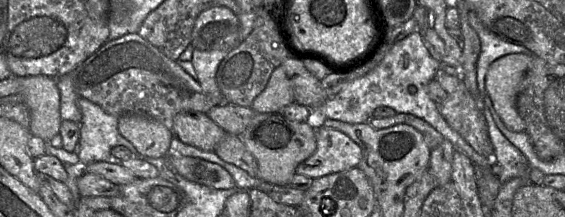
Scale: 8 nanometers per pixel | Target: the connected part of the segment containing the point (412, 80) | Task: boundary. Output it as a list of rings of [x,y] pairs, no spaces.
[[[414,32],[396,42],[382,60],[365,75],[349,83],[335,96],[327,98],[314,108],[317,119],[334,119],[346,123],[358,124],[369,122],[377,107],[388,106],[397,113],[412,114],[430,124],[446,140],[463,152],[476,168],[490,168],[490,160],[477,153],[442,117],[439,107],[428,94],[428,84],[435,79],[441,63],[435,60],[426,48],[421,32]]]

